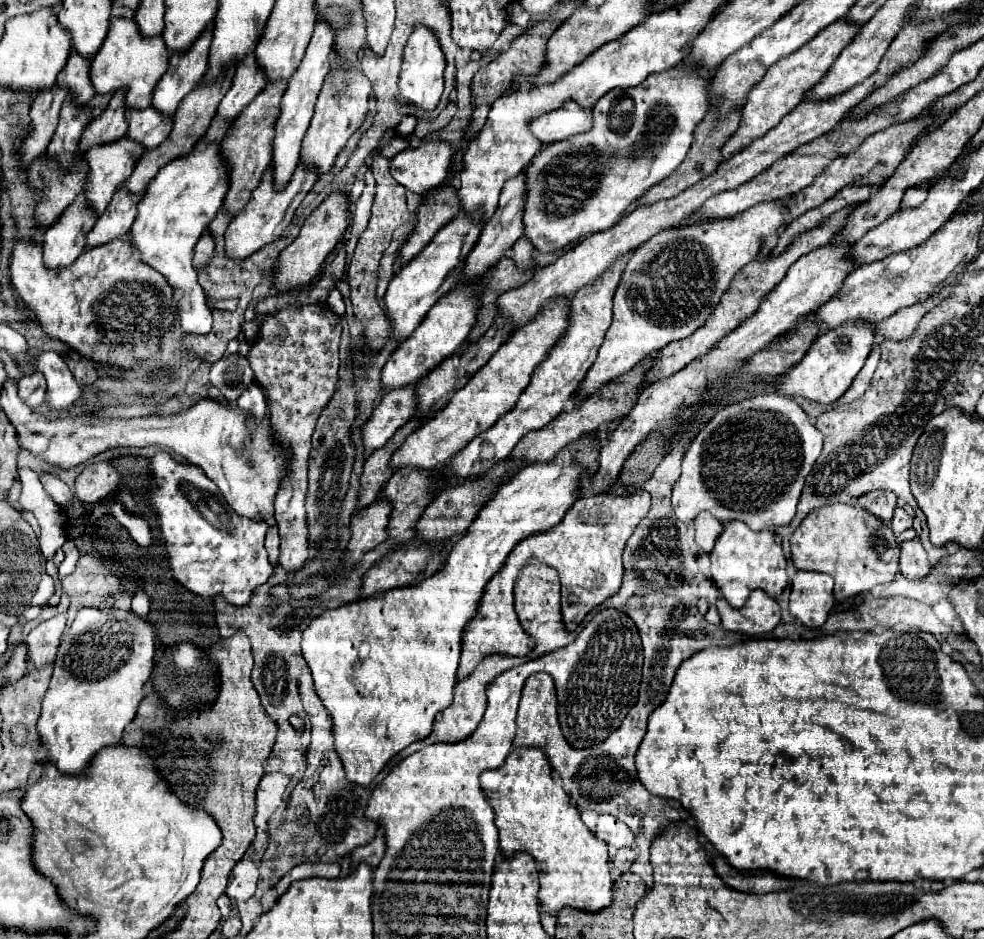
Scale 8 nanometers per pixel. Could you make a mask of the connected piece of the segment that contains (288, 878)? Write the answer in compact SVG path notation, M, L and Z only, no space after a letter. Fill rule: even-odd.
M300 863L294 867L290 873L286 873L278 883L276 891L278 895L286 893L290 883L298 879L308 879L308 877L338 877L340 875L340 865L338 863Z

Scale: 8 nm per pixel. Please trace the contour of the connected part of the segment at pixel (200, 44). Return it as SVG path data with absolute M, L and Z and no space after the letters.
M208 27L184 55L174 53L170 57L170 67L152 93L152 107L166 119L170 119L180 101L200 85L206 73L210 33L212 29Z

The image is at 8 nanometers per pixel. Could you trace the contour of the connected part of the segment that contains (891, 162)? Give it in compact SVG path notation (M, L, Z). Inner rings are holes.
M920 115L908 123L902 123L902 125L894 125L894 127L888 127L884 131L878 131L874 135L870 135L856 151L848 153L848 155L842 155L838 157L832 165L826 167L826 171L814 181L814 185L810 185L808 189L802 189L800 193L796 193L792 199L790 199L790 215L786 219L786 223L794 221L796 217L800 217L802 213L806 213L808 209L820 205L822 201L830 199L838 189L842 189L844 185L850 185L852 181L860 181L860 183L880 183L882 179L890 177L896 167L904 161L904 155L906 155L906 147L922 133L922 129L926 129L926 125L930 125L930 119L926 115Z

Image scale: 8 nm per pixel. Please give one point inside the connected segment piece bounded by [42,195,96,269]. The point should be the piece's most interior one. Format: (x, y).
(63, 242)

